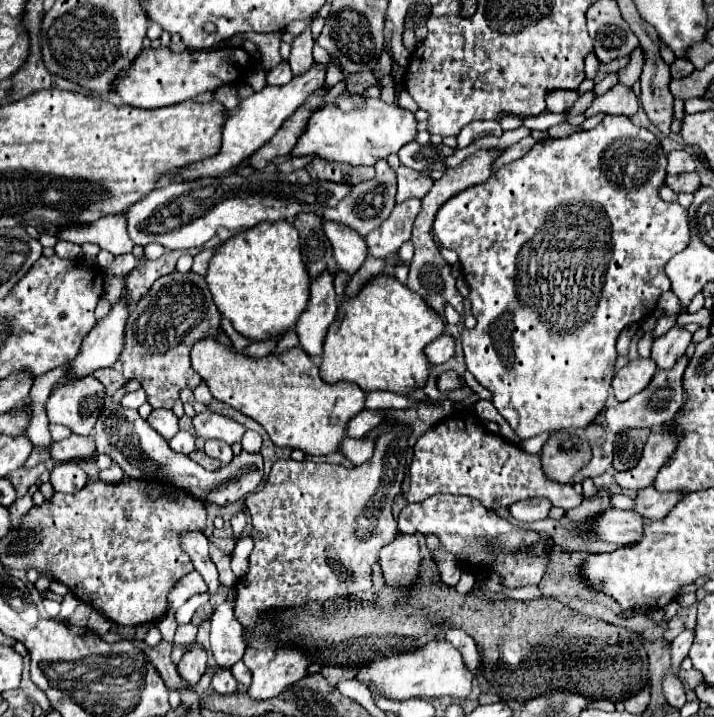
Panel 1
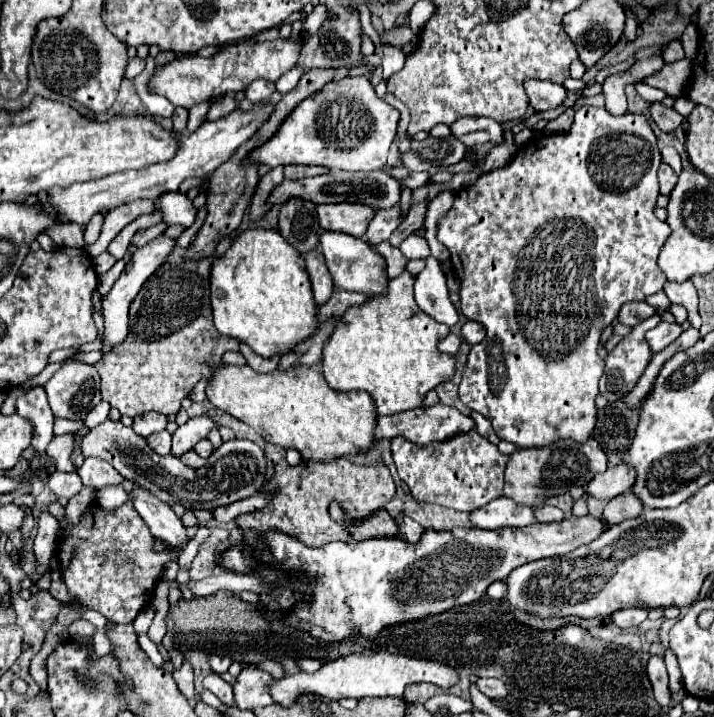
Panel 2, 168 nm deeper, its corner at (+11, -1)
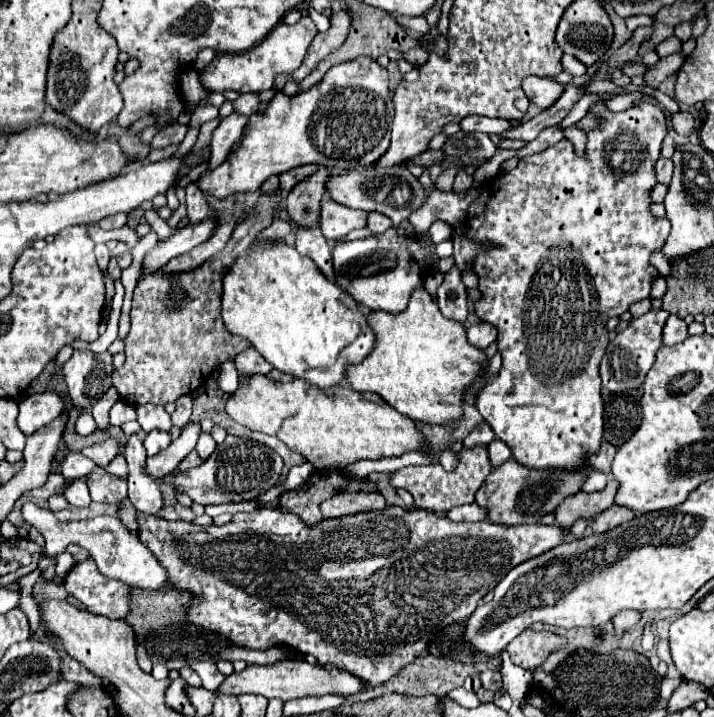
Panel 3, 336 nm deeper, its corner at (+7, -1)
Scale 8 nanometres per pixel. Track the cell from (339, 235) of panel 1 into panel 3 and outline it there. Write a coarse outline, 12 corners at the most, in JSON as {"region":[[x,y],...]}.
{"region":[[395,229],[333,249],[335,283],[401,313],[431,251]]}

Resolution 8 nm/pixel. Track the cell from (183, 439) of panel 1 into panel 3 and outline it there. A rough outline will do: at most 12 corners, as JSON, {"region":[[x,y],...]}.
{"region":[[151,431],[145,437],[149,457],[167,449],[169,433]]}

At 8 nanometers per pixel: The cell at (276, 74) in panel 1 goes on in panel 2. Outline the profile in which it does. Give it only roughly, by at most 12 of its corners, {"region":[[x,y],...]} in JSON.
{"region":[[257,79],[247,87],[245,97],[261,103],[275,93],[275,83]]}

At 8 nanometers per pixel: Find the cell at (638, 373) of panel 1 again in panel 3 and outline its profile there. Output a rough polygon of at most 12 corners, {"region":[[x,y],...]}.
{"region":[[651,309],[607,345],[611,393],[643,385],[669,313]]}

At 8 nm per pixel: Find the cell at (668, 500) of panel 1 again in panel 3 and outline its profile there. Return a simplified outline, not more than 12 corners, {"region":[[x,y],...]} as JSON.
{"region":[[613,505],[593,519],[593,533],[611,531],[633,517],[631,509]]}

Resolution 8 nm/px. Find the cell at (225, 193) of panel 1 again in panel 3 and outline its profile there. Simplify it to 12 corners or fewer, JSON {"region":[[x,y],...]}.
{"region":[[405,167],[329,177],[333,201],[399,227],[425,203]]}

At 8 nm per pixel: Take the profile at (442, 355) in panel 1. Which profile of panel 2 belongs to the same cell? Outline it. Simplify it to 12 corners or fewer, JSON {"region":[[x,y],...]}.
{"region":[[447,335],[439,341],[439,351],[445,355],[455,355],[461,337]]}

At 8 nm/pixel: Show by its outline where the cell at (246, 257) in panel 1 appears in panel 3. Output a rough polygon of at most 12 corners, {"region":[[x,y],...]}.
{"region":[[289,245],[239,257],[225,327],[275,369],[337,387],[375,333]]}

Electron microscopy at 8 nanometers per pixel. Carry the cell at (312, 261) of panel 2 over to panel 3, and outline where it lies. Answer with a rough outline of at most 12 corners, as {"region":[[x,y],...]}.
{"region":[[317,225],[297,229],[295,249],[335,281],[331,245]]}

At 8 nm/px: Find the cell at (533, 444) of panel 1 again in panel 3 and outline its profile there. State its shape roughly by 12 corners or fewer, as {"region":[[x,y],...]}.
{"region":[[499,439],[487,445],[489,463],[493,467],[503,465],[511,451]]}

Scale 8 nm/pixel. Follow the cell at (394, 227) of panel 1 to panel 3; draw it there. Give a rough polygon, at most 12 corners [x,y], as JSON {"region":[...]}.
{"region":[[381,213],[367,215],[371,233],[385,233],[393,223]]}

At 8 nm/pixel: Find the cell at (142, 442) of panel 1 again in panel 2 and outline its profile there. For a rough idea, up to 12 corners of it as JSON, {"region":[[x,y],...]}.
{"region":[[121,421],[91,429],[85,457],[111,463],[167,505],[215,509],[251,497],[265,455],[247,439],[191,469]]}

